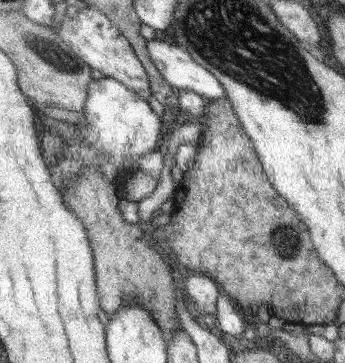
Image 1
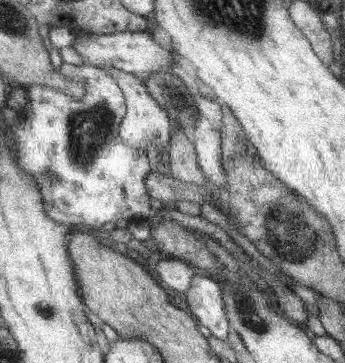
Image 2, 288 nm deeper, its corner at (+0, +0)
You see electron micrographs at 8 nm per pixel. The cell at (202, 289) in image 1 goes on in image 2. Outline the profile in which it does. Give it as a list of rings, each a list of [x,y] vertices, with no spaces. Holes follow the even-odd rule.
[[[163,256],[163,260],[157,262],[157,268],[155,270],[159,274],[159,280],[165,282],[175,292],[179,292],[181,296],[187,296],[187,292],[193,286],[193,276],[199,274],[199,270],[193,268],[189,262],[175,260],[171,256],[169,258]]]

